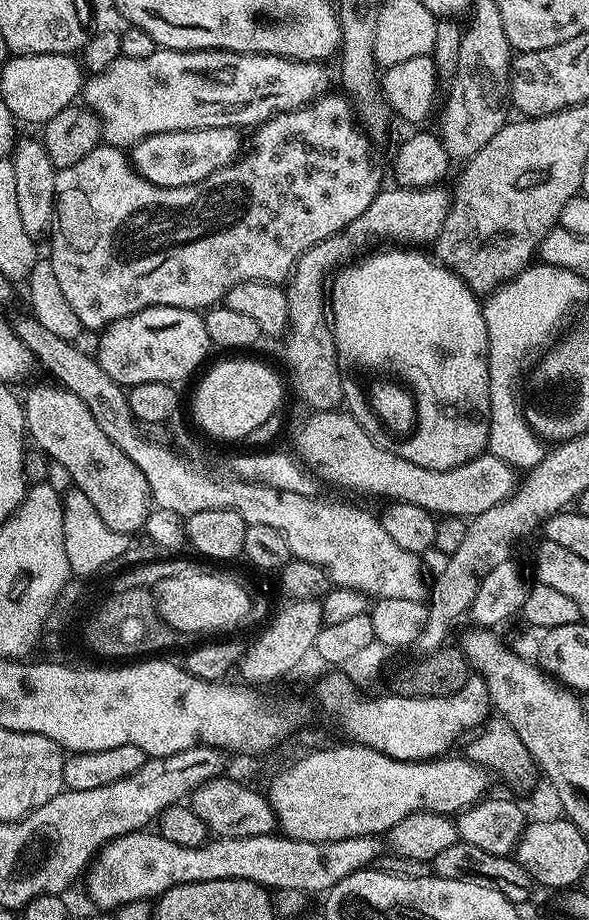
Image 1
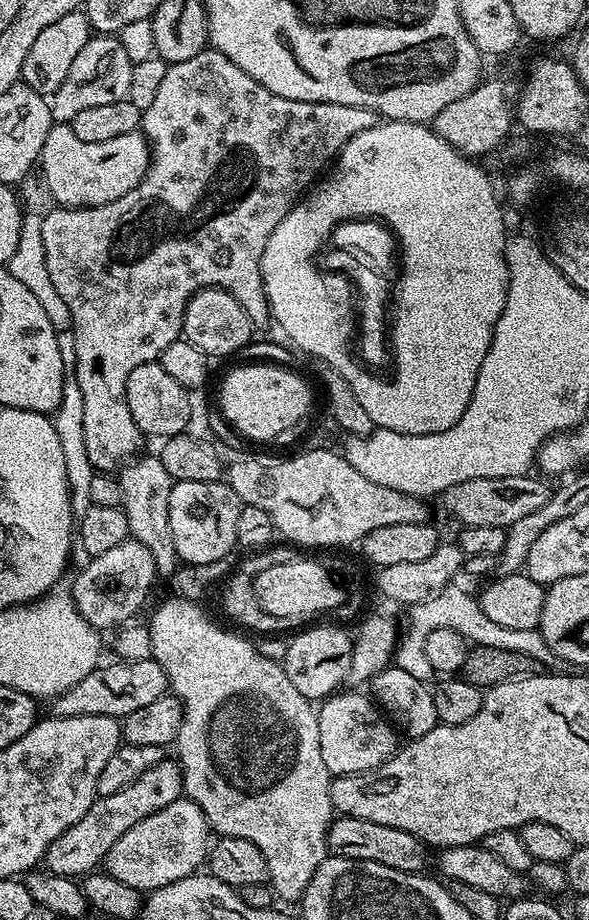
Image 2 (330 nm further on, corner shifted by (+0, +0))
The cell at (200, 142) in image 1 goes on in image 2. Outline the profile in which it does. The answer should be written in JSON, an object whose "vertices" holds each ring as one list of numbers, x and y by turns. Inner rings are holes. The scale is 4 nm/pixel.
{"vertices":[[53,123,50,134,46,134,46,143,42,145,42,154,38,161,38,172,44,175,44,184,55,203,62,208,93,208,106,206,106,202,114,202,122,198,122,194,130,194,148,169,150,145,143,131,137,130,130,134,118,134,118,138,110,138,106,142,82,142,74,134,71,123]]}

